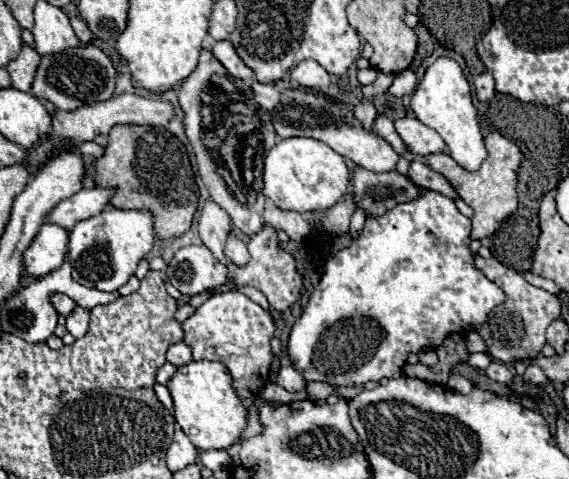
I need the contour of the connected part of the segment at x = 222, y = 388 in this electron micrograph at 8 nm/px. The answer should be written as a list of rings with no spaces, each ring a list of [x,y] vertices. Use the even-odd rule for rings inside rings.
[[[198,360],[180,366],[168,382],[168,388],[174,398],[176,422],[182,426],[196,448],[228,448],[240,440],[240,434],[248,424],[248,408],[244,406],[242,398],[238,398],[238,394],[232,390],[230,370],[222,362]]]

